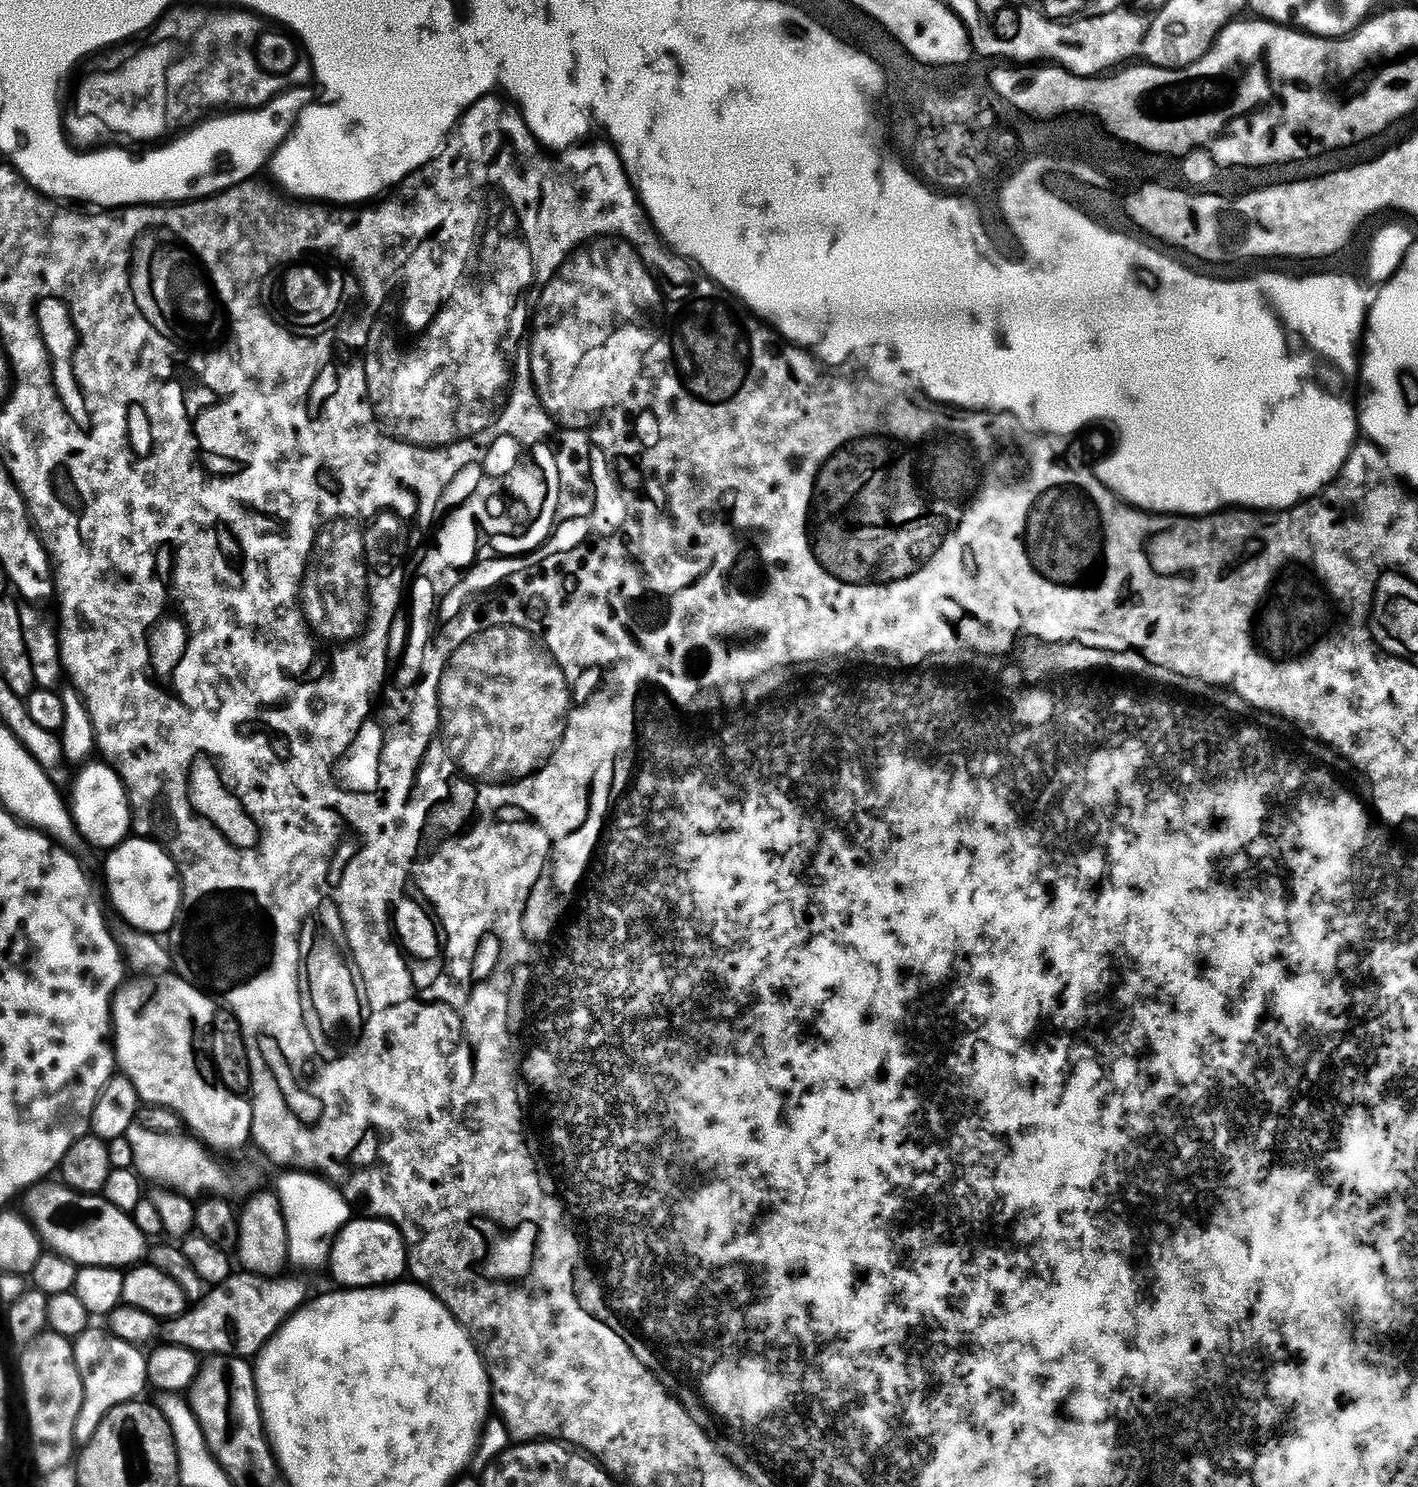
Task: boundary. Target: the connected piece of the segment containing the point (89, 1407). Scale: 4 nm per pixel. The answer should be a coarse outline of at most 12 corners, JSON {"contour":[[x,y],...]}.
{"contour":[[103,1327],[75,1337],[76,1444],[141,1399],[148,1356]]}

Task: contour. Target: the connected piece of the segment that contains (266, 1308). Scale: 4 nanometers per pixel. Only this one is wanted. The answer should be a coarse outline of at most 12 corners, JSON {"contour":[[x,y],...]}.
{"contour":[[241,1271],[166,1328],[178,1348],[255,1358],[309,1303],[300,1276]]}

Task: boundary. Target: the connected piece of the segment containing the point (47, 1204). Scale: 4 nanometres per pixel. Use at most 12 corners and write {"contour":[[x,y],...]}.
{"contour":[[67,1186],[32,1204],[51,1251],[127,1270],[149,1241],[103,1195]]}

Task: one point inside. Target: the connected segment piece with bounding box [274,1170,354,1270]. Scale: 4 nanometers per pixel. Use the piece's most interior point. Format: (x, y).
(312, 1212)

